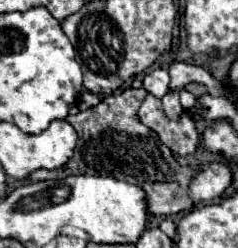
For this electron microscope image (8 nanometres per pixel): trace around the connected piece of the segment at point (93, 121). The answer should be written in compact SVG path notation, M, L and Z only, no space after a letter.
M125 89L121 93L113 93L105 97L97 107L87 111L79 111L75 115L67 115L67 121L77 131L77 147L75 155L55 171L33 171L27 179L65 179L67 175L111 175L115 179L123 179L131 185L143 187L147 195L147 209L155 217L169 217L179 211L187 211L193 207L193 201L187 197L187 185L195 175L195 169L183 167L175 161L171 149L161 143L159 135L151 131L137 117L137 109L145 99L145 89Z

